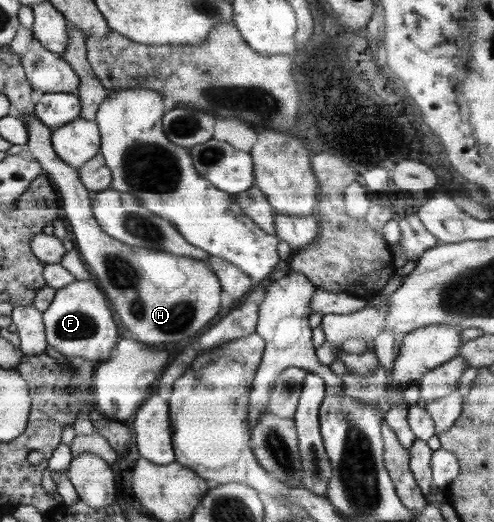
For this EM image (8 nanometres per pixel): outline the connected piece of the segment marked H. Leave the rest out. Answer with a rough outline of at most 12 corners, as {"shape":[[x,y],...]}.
{"shape":[[23,116],[78,253],[143,343],[197,337],[226,303],[207,262],[130,247],[93,216],[53,130]]}

